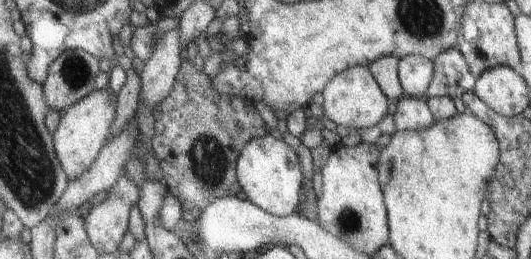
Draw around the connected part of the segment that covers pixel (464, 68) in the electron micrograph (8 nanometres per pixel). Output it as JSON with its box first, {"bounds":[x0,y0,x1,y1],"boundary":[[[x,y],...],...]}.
{"bounds":[423,48,477,100],"boundary":[[[454,48],[442,52],[431,61],[434,75],[423,99],[446,96],[454,100],[462,98],[474,87],[477,78],[471,76],[468,66]]]}

